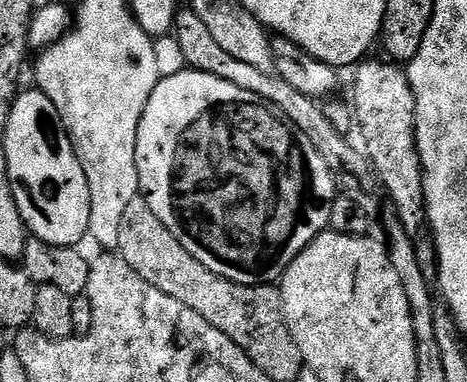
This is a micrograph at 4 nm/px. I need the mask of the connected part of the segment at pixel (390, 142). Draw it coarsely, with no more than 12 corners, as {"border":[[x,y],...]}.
{"border":[[353,71],[364,153],[390,193],[420,272],[438,277],[414,135],[410,75]]}

